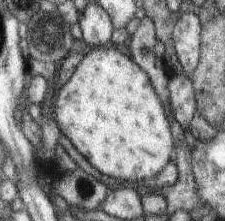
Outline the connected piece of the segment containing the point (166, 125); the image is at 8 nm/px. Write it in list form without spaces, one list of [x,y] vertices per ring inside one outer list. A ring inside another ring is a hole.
[[[115,46],[93,48],[54,100],[63,133],[102,173],[116,179],[142,182],[158,176],[175,159],[172,121],[152,75]]]

